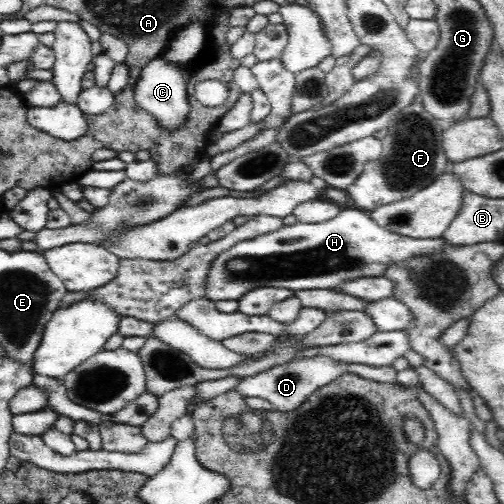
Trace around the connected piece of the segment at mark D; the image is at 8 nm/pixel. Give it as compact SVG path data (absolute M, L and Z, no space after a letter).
M316 355L305 359L296 359L283 365L276 365L264 372L242 379L236 386L236 392L243 397L258 397L271 403L271 408L276 411L290 412L298 408L312 392L337 379L341 374L358 374L362 378L382 380L390 385L396 384L397 371L391 366L384 366L379 370L373 370L369 366L356 363L338 363L330 357Z

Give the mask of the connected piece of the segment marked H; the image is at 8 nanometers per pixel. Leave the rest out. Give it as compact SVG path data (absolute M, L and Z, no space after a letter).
M354 208L342 209L333 220L324 223L303 224L298 222L293 226L284 226L274 232L257 236L252 240L242 240L234 244L230 250L218 254L208 270L206 284L206 297L210 300L238 300L246 292L254 288L273 287L286 288L290 291L310 291L319 289L332 289L344 282L357 280L363 277L385 276L386 268L394 262L408 260L412 256L426 256L436 253L448 246L448 241L440 239L415 239L390 232L374 220L366 212Z

